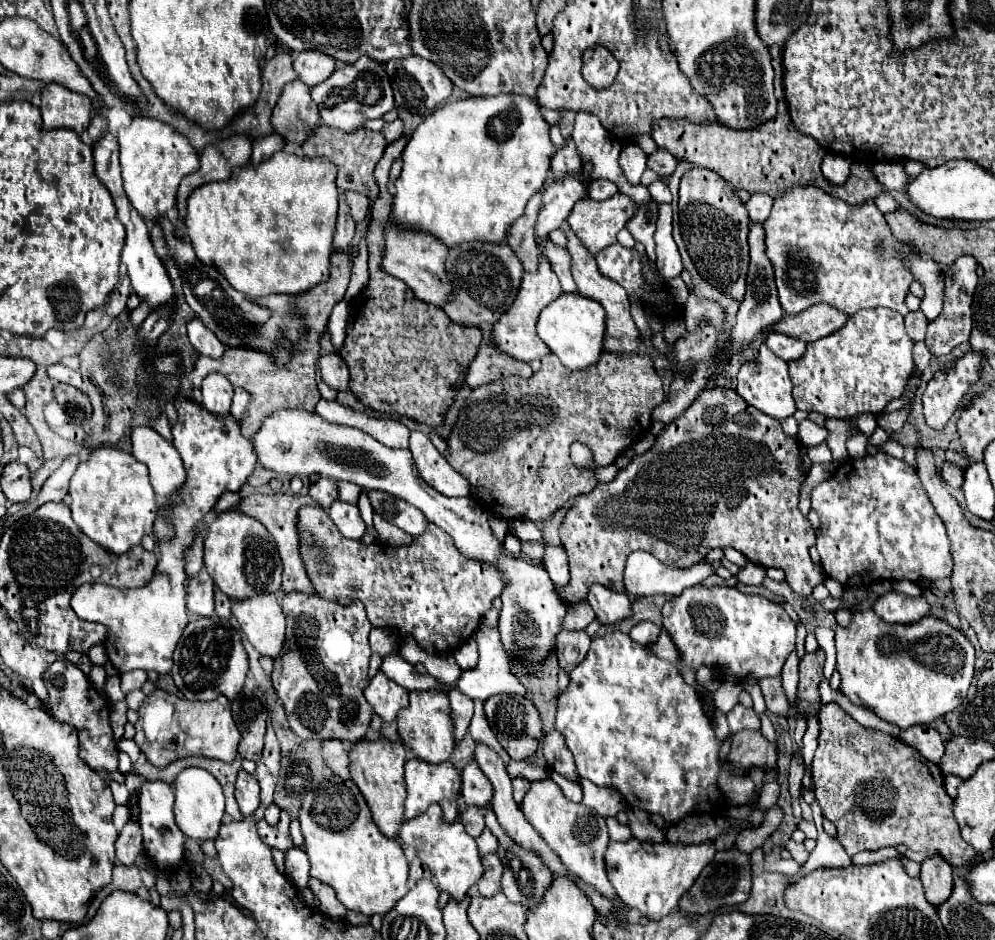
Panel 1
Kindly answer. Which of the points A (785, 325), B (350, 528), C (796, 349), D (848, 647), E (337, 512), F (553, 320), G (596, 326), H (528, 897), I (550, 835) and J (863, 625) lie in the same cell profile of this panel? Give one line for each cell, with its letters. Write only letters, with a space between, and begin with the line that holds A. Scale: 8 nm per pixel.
A
B E
C
D J
F G
H
I

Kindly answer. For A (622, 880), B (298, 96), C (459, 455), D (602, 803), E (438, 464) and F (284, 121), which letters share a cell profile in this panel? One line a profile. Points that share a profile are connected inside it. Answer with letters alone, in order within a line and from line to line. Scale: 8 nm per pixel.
A
B F
C
D
E

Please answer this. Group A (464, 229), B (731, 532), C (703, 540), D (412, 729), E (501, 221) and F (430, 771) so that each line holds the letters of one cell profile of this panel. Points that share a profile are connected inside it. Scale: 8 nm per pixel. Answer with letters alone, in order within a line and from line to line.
A E
B C
D
F

